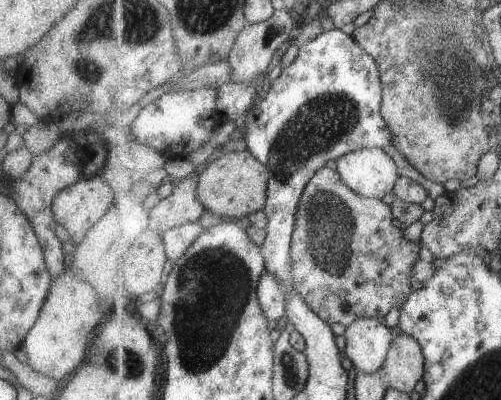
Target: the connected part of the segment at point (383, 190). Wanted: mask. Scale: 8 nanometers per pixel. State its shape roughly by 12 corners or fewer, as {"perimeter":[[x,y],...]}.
{"perimeter":[[380,147],[342,157],[352,190],[379,199],[394,194],[396,160]]}

